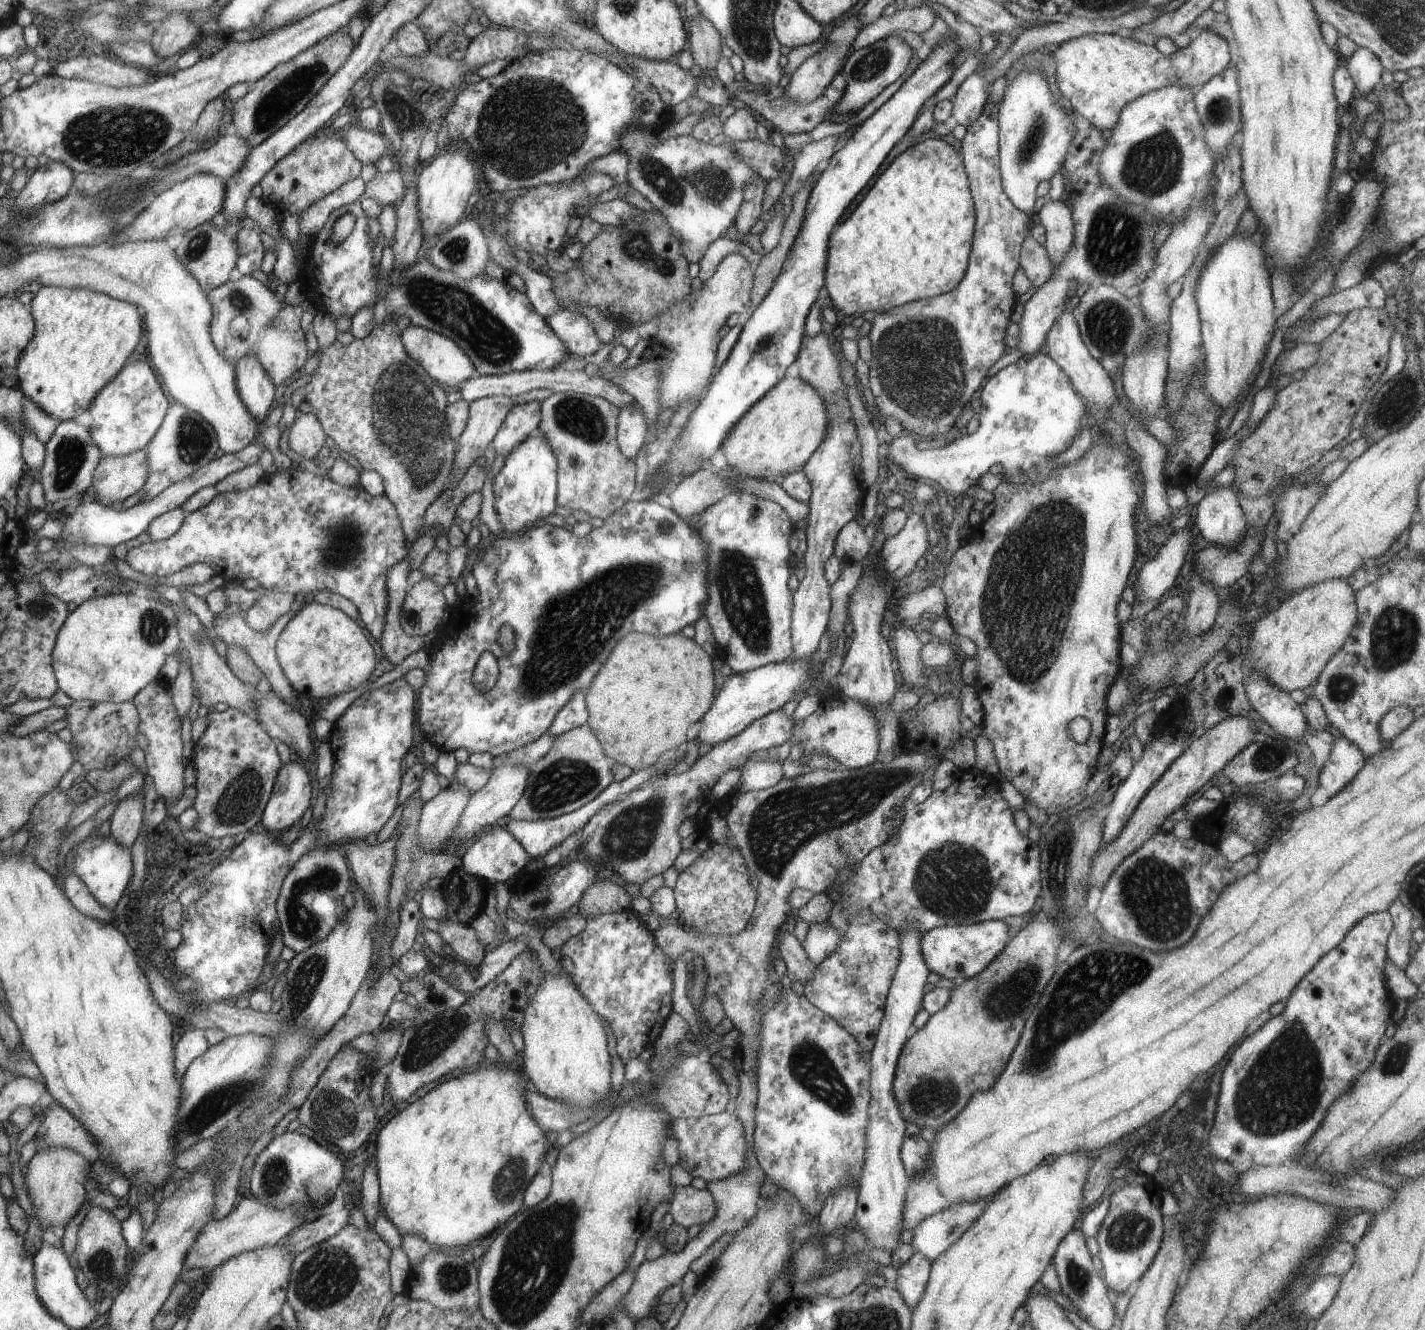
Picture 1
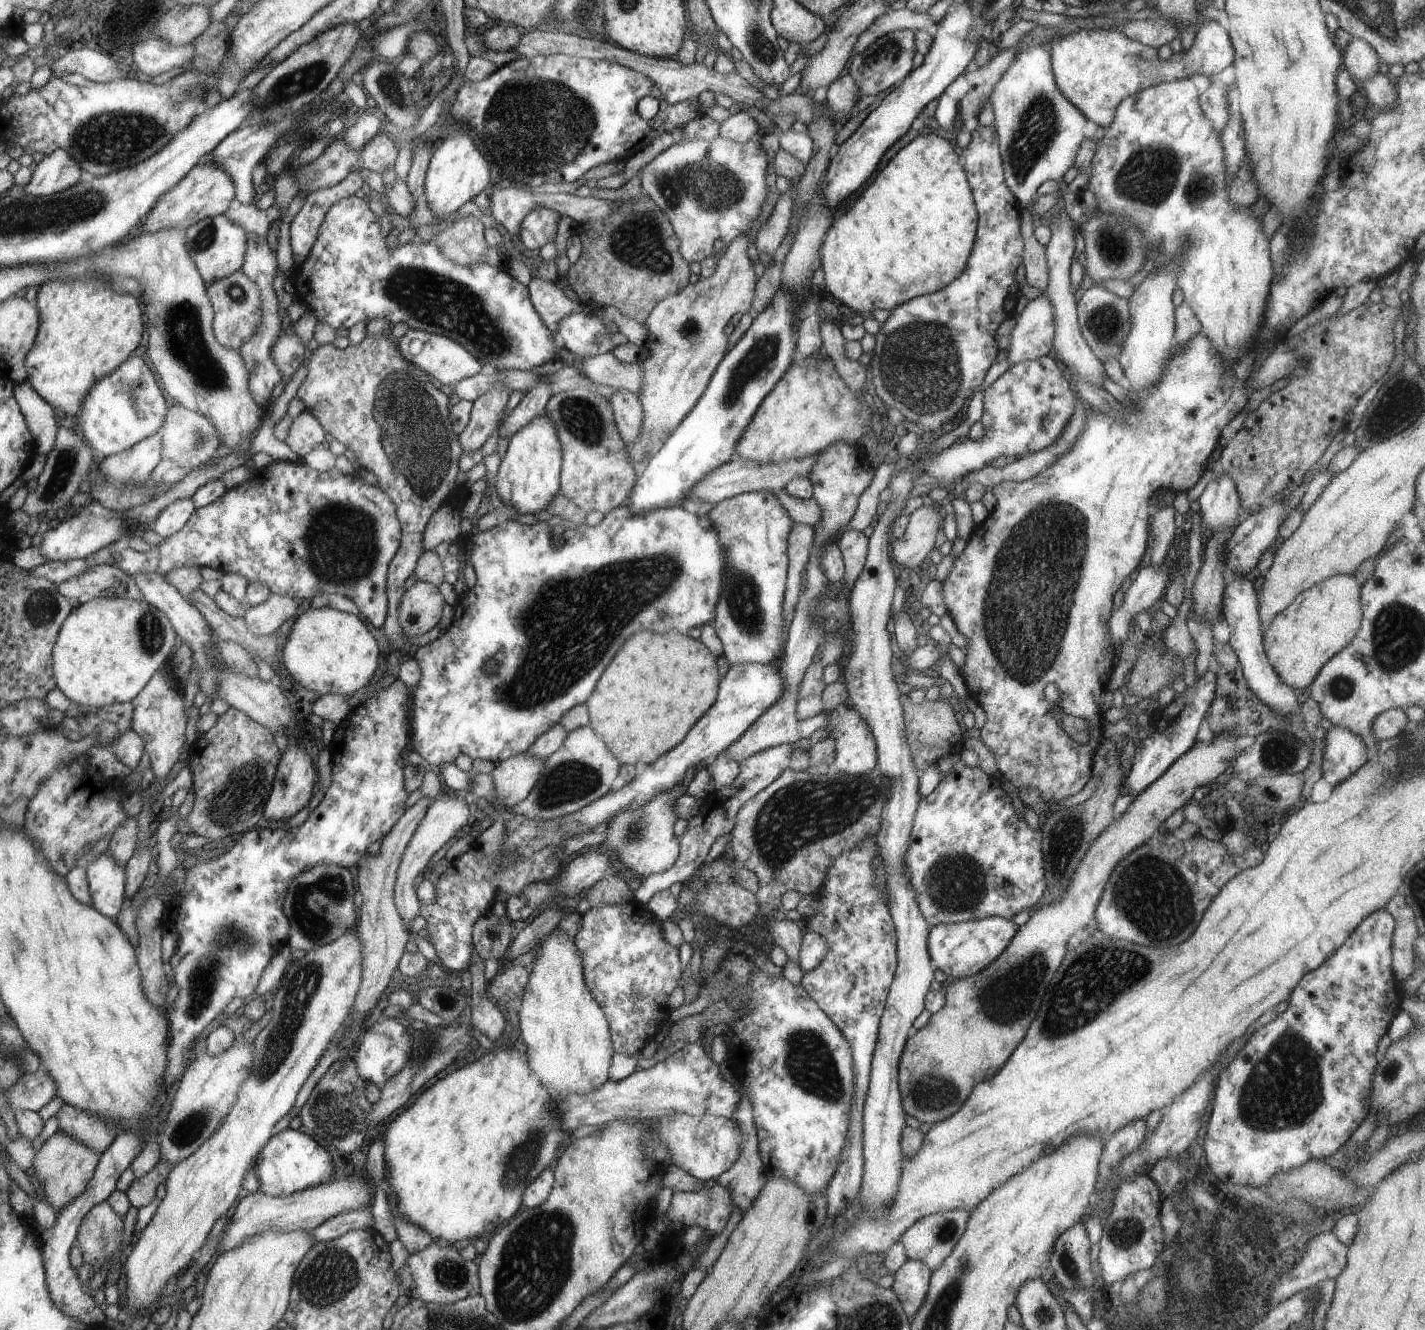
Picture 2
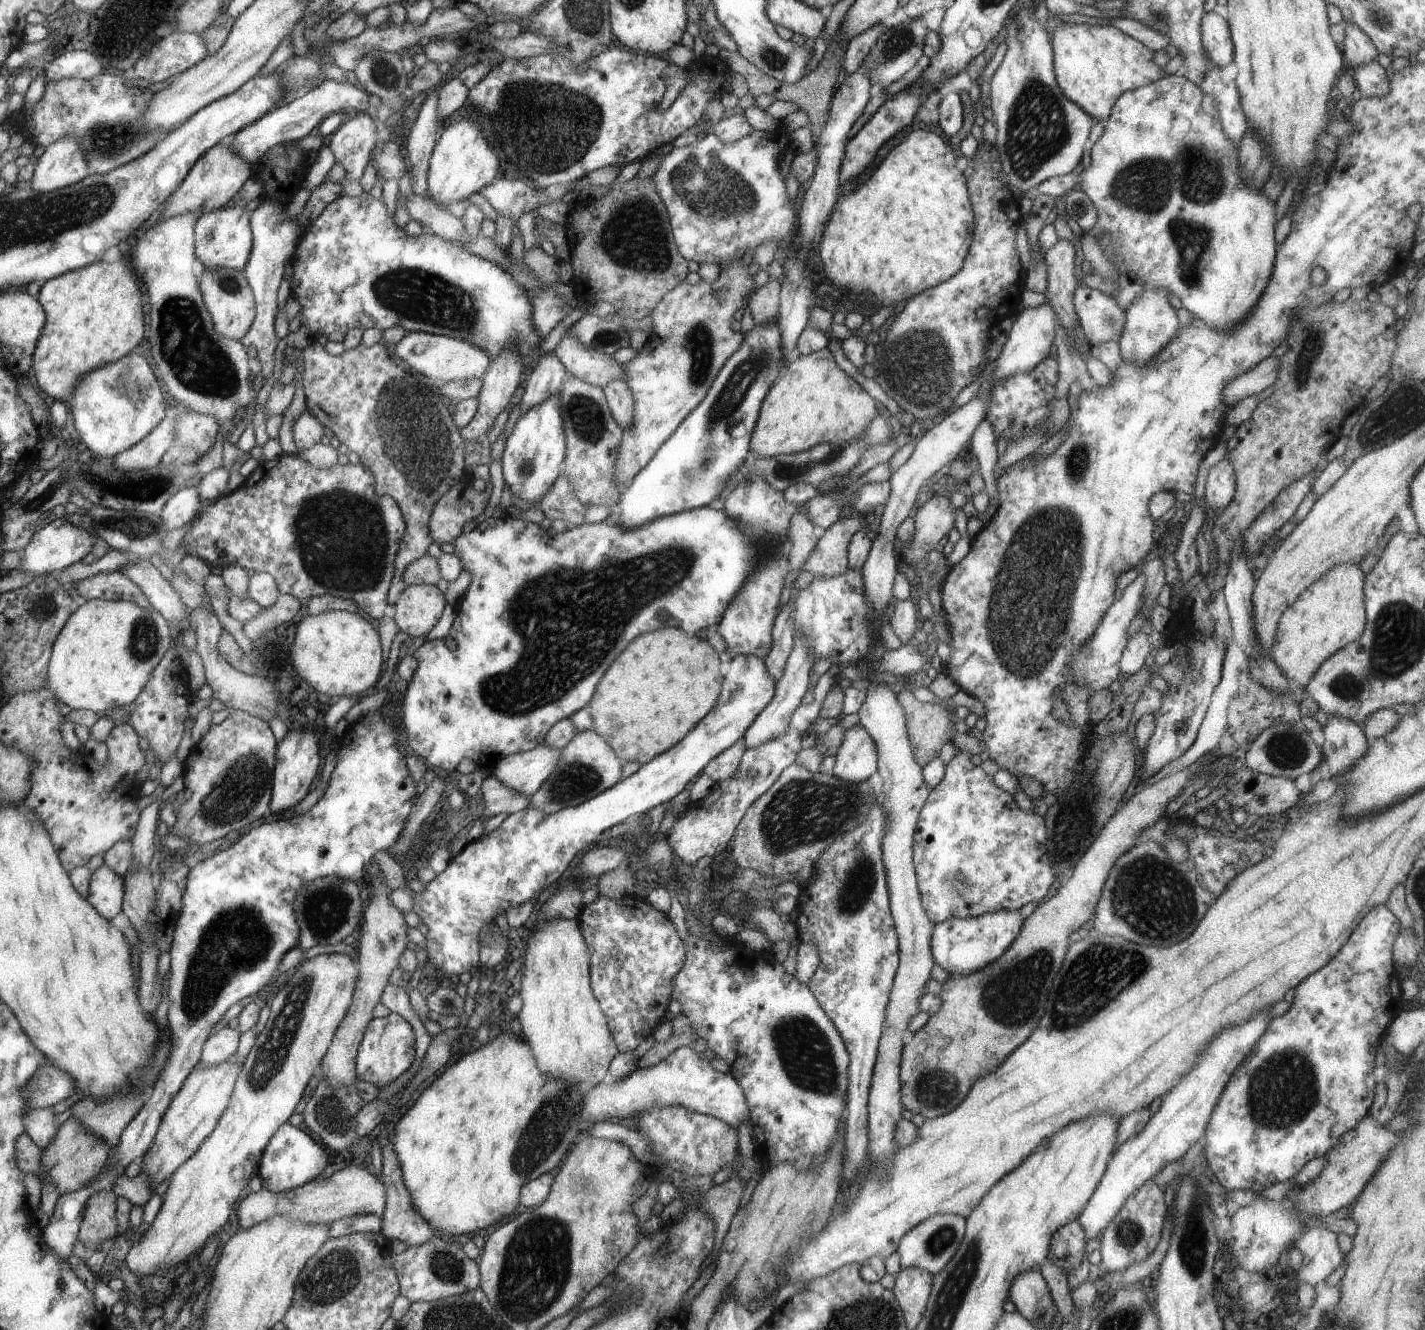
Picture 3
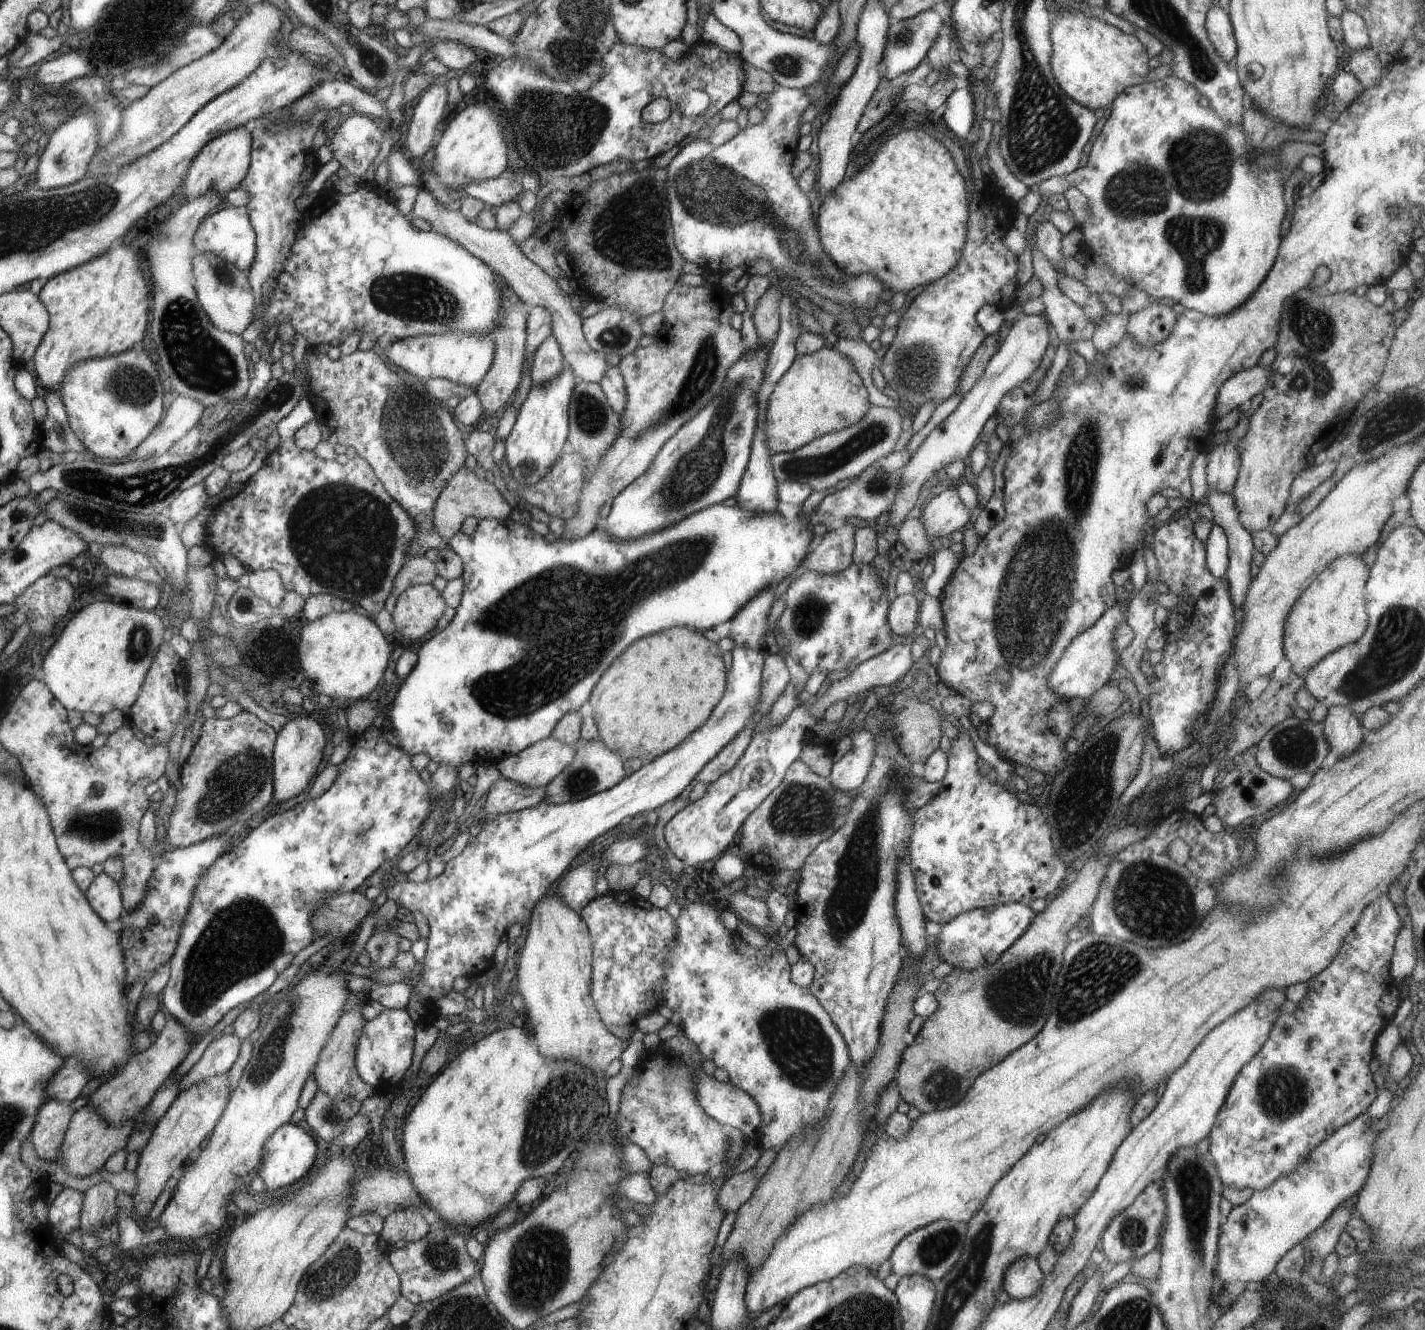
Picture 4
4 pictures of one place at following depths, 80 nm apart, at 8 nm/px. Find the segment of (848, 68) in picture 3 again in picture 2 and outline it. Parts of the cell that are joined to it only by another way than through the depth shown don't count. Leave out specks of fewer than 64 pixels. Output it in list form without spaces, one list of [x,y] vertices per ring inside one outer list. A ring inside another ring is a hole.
[[[908,7],[899,10],[892,10],[891,12],[884,13],[878,18],[874,19],[874,22],[868,26],[868,28],[860,33],[860,36],[853,44],[853,56],[866,50],[870,44],[876,42],[878,38],[885,37],[894,31],[901,31],[902,29],[908,29],[913,31],[922,31],[928,24],[932,24],[933,21],[929,19],[930,14],[928,12],[921,13],[910,10]]]

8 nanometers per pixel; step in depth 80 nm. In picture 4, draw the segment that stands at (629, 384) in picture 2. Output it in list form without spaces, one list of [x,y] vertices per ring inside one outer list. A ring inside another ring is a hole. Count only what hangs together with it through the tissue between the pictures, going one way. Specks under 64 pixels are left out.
[[[420,186],[419,188],[411,216],[426,220],[432,231],[458,241],[467,251],[470,251],[470,254],[477,256],[490,267],[493,267],[505,283],[522,299],[524,304],[531,307],[546,307],[551,312],[553,335],[558,341],[565,364],[573,368],[574,374],[580,380],[599,384],[610,364],[606,362],[605,354],[596,352],[586,340],[582,328],[582,318],[574,313],[570,303],[570,295],[573,291],[564,292],[558,285],[557,280],[548,276],[544,270],[526,258],[518,244],[514,243],[514,246],[508,248],[508,250],[502,248],[504,244],[500,244],[496,240],[498,229],[494,228],[487,231],[477,224],[467,221],[459,210],[446,210],[445,205],[441,204],[425,187]]]

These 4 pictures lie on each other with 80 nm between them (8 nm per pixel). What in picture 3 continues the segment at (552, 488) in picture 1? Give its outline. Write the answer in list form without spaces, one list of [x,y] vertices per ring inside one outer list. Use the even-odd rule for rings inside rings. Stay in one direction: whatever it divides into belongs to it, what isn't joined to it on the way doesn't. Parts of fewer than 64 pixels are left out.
[[[559,392],[522,414],[506,440],[501,457],[504,484],[512,492],[512,498],[518,496],[520,500],[526,500],[530,504],[542,501],[557,478],[564,473],[567,444]]]

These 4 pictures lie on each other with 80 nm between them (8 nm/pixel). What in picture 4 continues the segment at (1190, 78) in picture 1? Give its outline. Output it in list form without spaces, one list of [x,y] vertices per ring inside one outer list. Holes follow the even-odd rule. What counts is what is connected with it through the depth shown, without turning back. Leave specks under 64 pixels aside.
[[[1219,6],[1212,7],[1205,18],[1208,38],[1214,45],[1220,58],[1227,63],[1234,60],[1237,42],[1230,16]],[[1078,12],[1072,15],[1072,18],[1053,18],[1050,31],[1053,44],[1051,69],[1061,90],[1071,99],[1094,112],[1105,110],[1125,88],[1147,82],[1146,76],[1151,70],[1148,63],[1151,58],[1136,35],[1127,34],[1101,18],[1088,18]]]

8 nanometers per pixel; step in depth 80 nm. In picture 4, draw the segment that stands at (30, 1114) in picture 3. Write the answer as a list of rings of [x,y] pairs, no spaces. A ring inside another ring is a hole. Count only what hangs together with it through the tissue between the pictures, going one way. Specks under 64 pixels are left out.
[[[50,1099],[44,1102],[36,1116],[30,1140],[34,1144],[36,1154],[48,1162],[54,1162],[60,1156],[59,1150],[74,1114],[70,1105],[71,1103]]]

